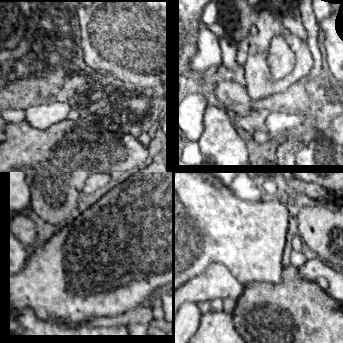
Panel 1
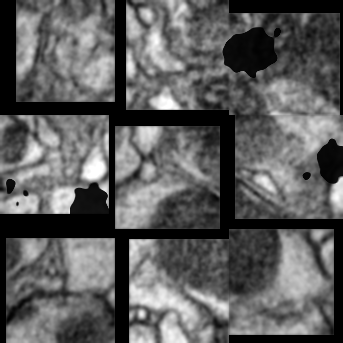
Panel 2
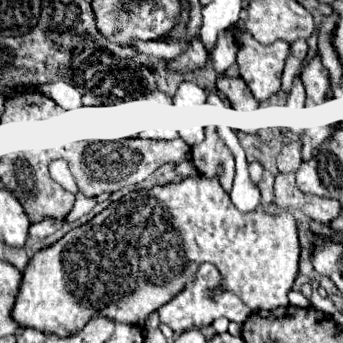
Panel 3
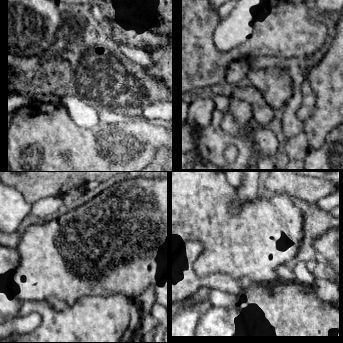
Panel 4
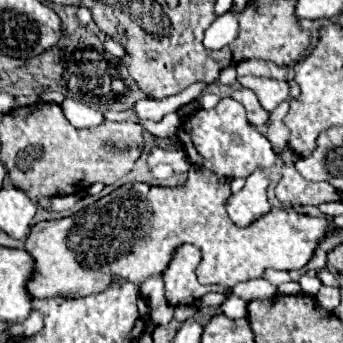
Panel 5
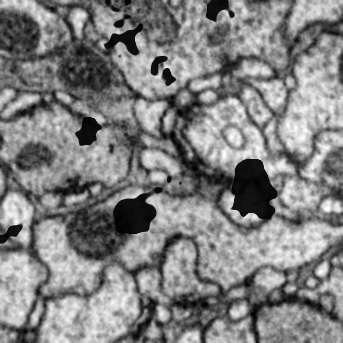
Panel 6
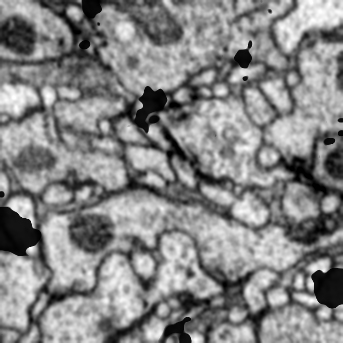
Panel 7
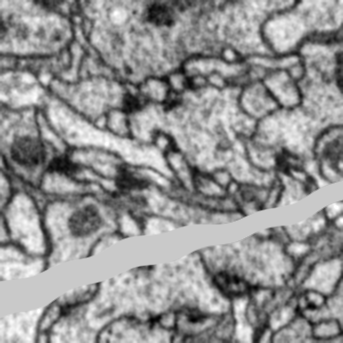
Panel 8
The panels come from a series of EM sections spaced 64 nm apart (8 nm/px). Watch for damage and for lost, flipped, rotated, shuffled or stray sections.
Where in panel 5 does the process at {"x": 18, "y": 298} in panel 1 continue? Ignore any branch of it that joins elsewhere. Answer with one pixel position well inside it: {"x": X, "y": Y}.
{"x": 132, "y": 234}

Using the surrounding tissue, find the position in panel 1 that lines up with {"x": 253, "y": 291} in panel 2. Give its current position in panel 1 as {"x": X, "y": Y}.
{"x": 90, "y": 290}

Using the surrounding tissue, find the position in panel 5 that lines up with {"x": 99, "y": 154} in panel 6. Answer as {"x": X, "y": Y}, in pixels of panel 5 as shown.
{"x": 99, "y": 154}

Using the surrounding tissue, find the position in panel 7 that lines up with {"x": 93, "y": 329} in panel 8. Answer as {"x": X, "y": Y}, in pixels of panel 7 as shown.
{"x": 88, "y": 318}

